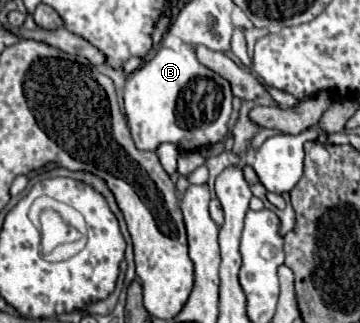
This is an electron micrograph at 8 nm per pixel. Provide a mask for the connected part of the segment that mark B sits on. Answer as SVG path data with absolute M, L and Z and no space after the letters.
M181 44L181 50L161 48L147 64L129 74L125 84L125 112L139 150L157 150L159 144L171 142L183 152L193 152L223 140L233 110L231 102L231 84L203 66L191 44Z

